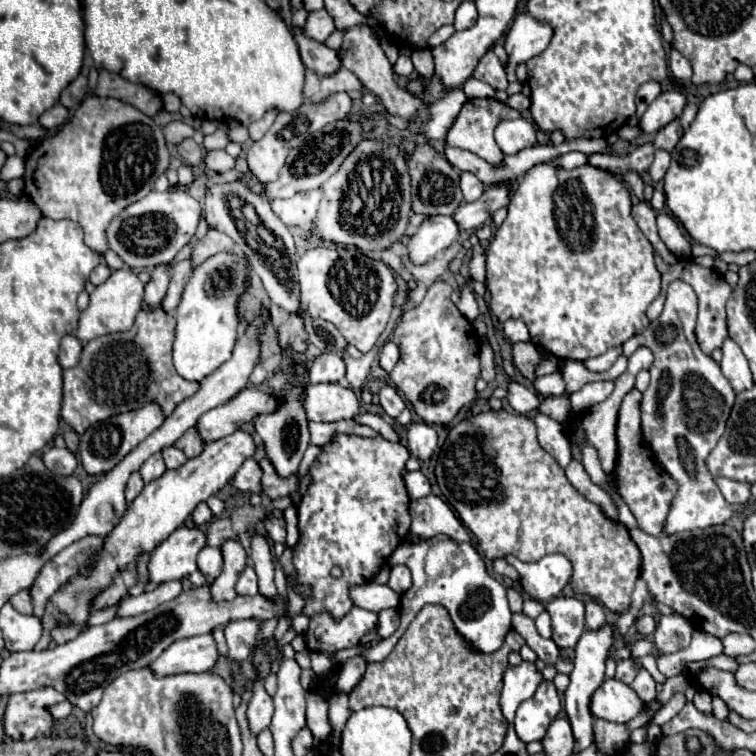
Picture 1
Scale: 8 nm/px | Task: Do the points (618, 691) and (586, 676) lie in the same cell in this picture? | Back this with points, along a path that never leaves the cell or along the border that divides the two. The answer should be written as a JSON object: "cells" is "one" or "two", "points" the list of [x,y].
{"cells":"two","points":[[595,719],[595,716],[590,712],[591,697],[592,694],[602,685],[602,682],[604,682],[605,677]]}

